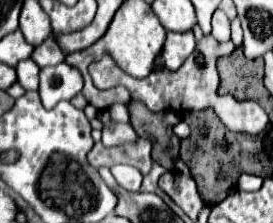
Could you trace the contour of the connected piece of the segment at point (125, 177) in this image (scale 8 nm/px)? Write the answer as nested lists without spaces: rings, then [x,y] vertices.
[[[113,165],[111,167],[111,175],[115,177],[115,181],[127,191],[139,191],[143,175],[133,169],[131,165]]]

